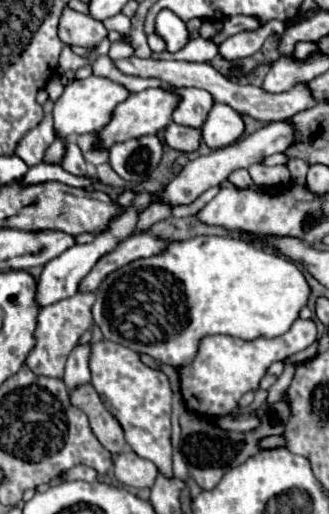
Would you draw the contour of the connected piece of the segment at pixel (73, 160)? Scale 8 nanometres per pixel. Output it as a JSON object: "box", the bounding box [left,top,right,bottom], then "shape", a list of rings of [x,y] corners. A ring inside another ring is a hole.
{"box":[60,141,86,175],"shape":[[[66,141],[64,143],[64,157],[60,163],[66,171],[70,171],[72,175],[86,175],[86,161],[82,157],[80,147],[74,141]]]}

